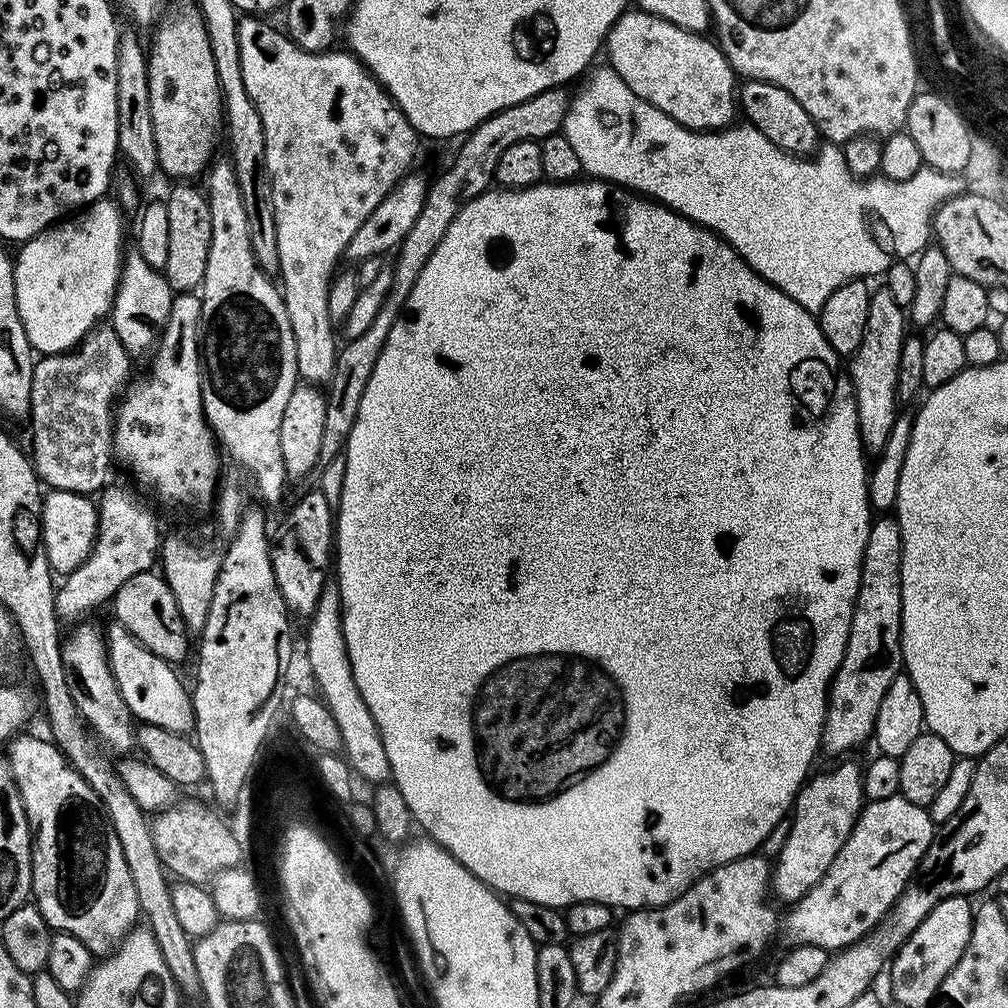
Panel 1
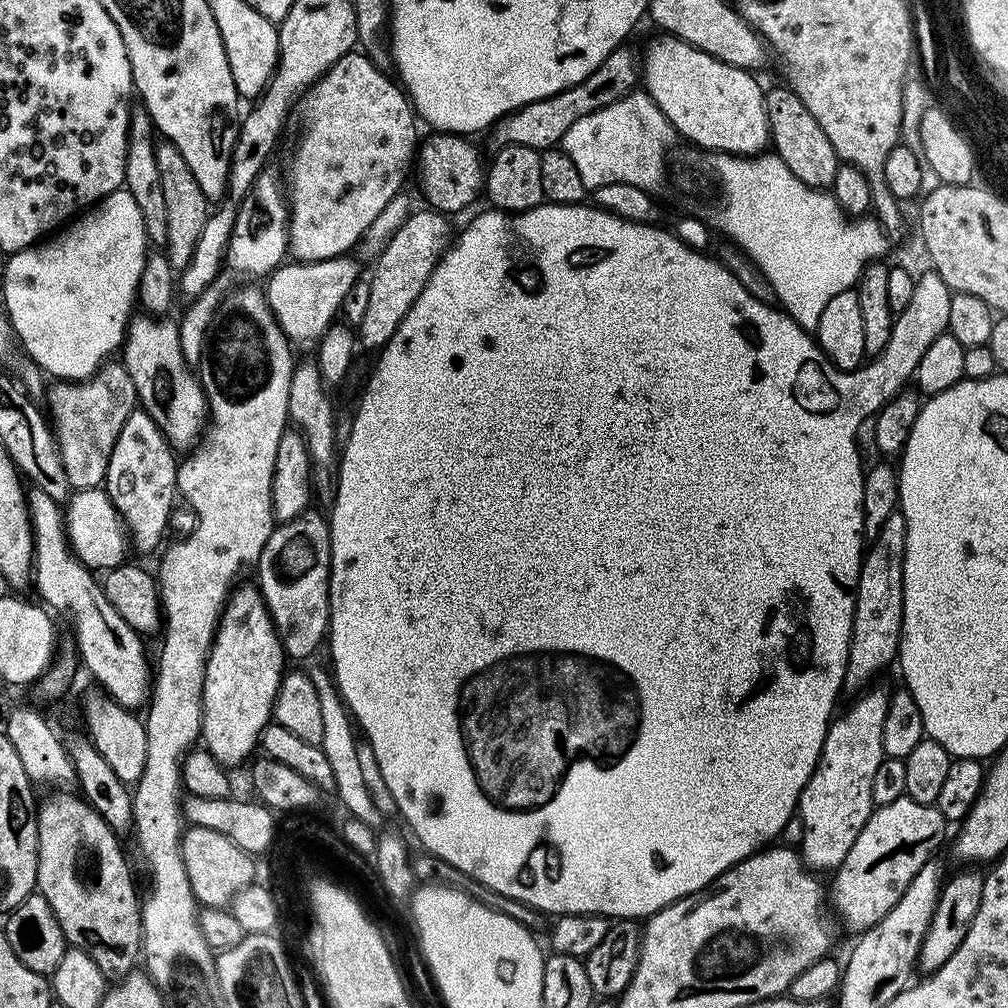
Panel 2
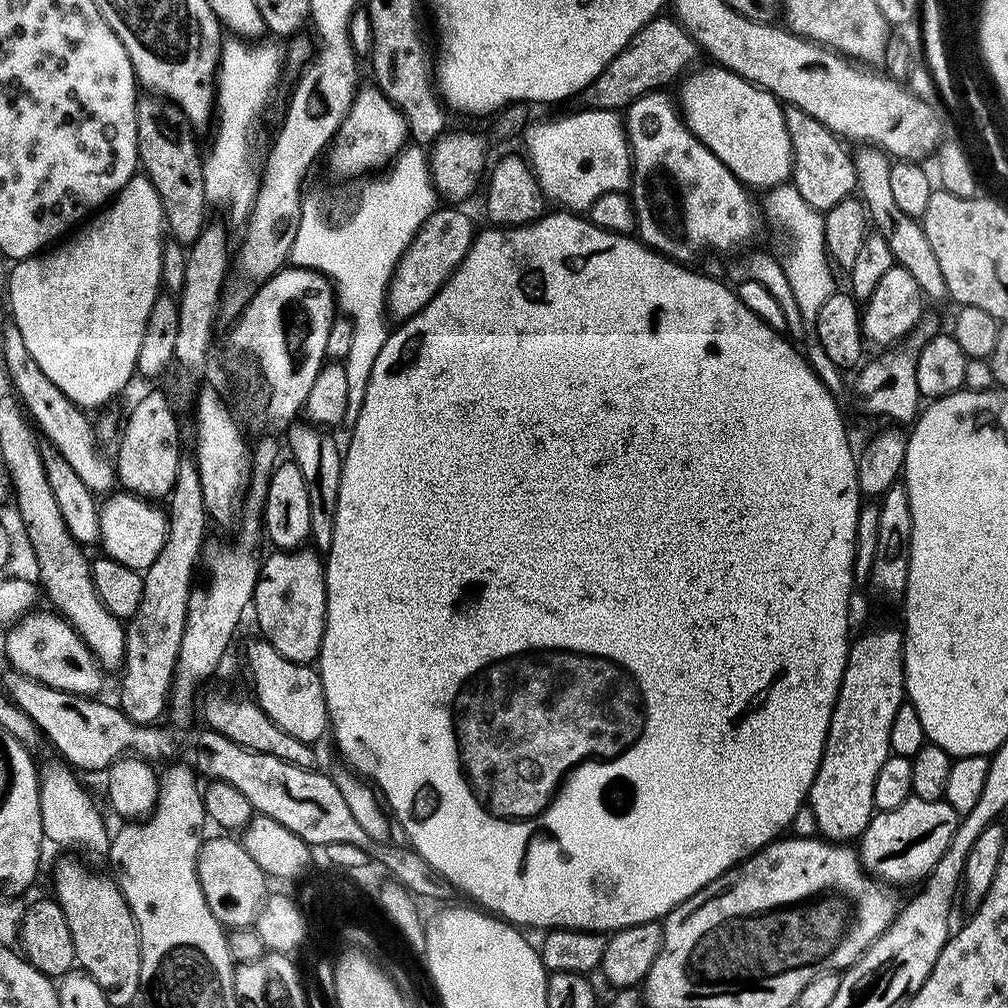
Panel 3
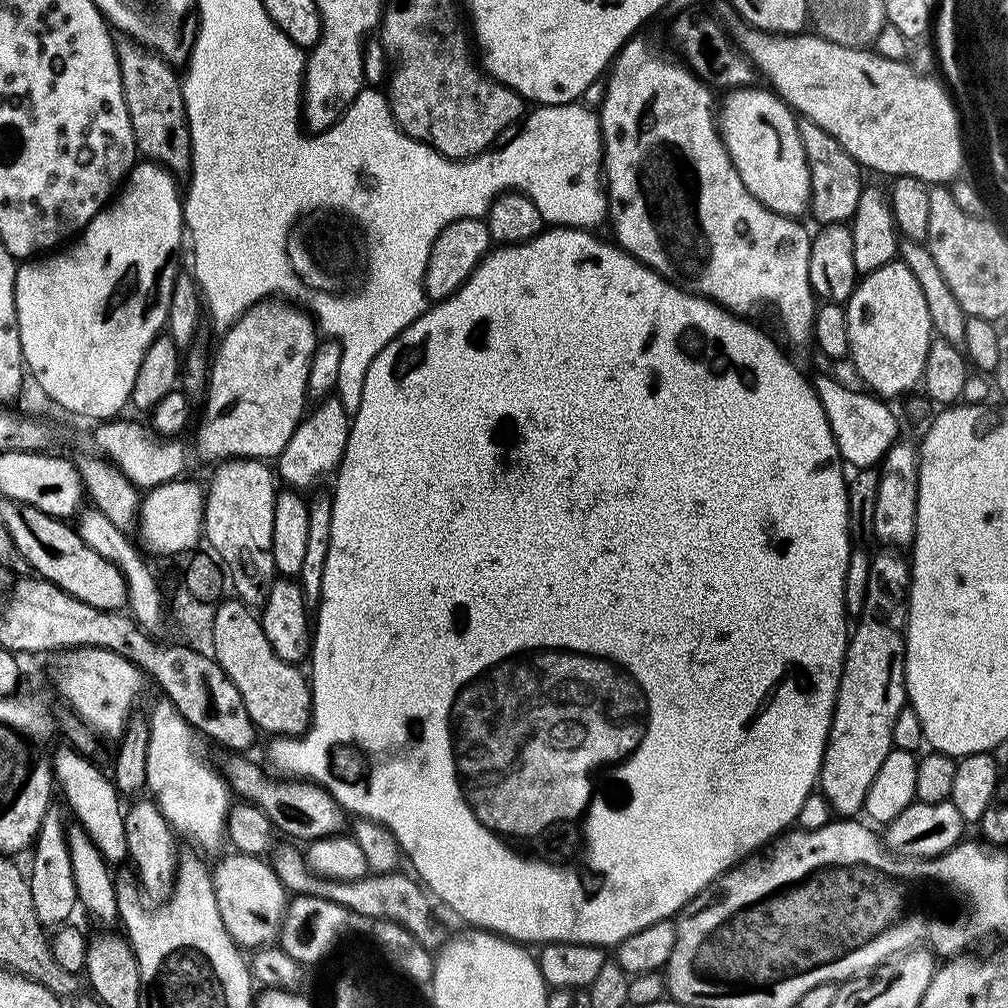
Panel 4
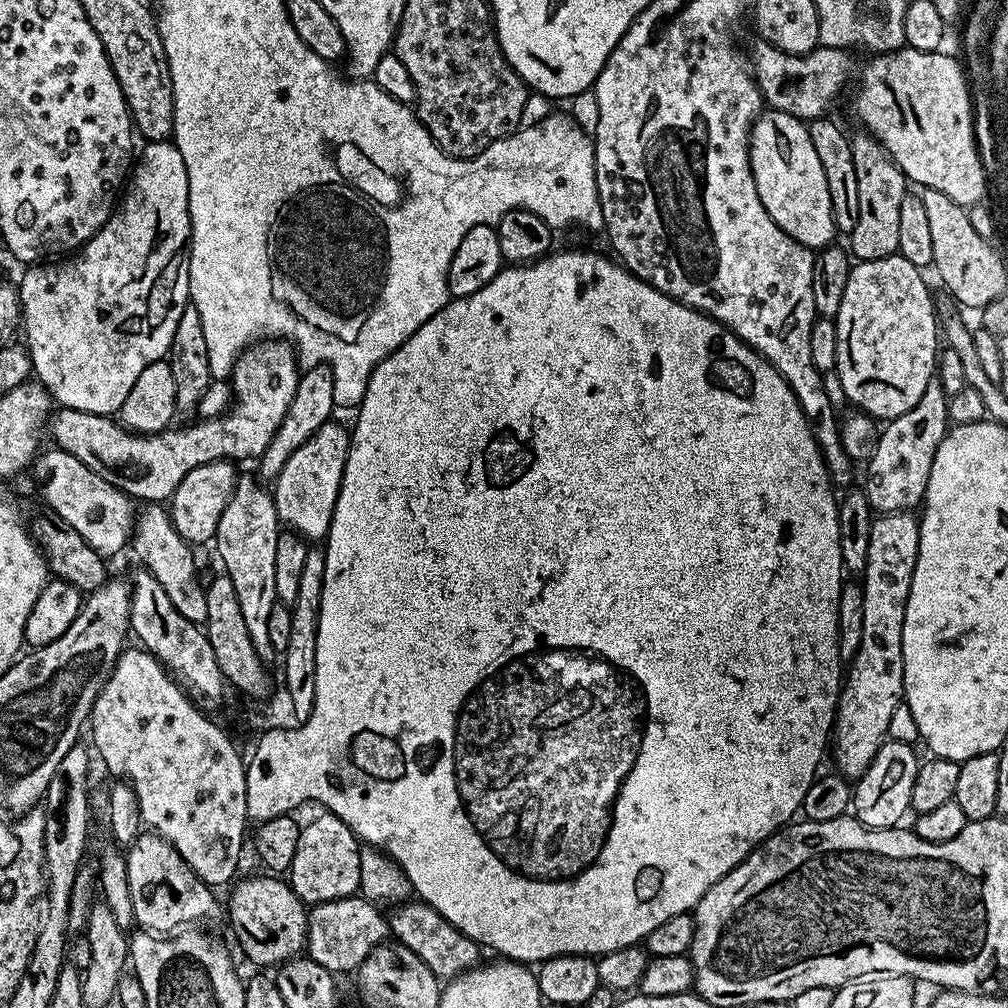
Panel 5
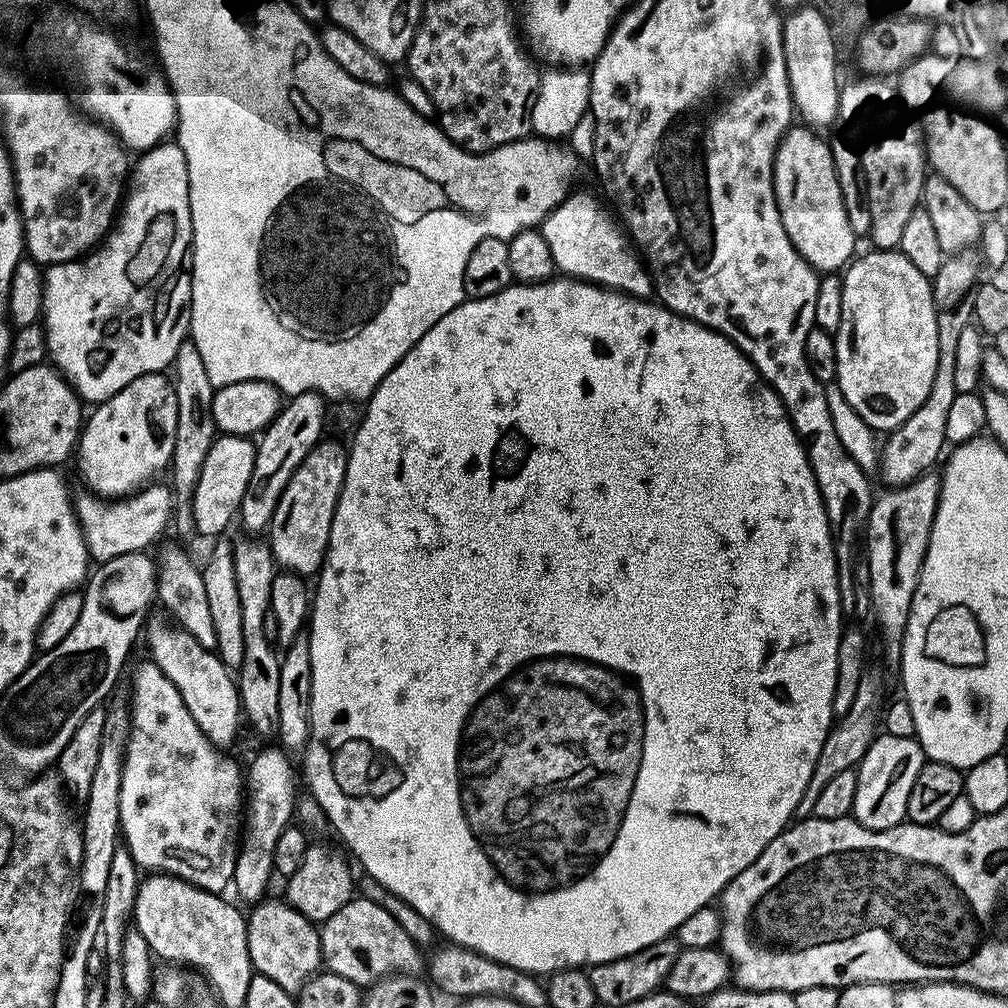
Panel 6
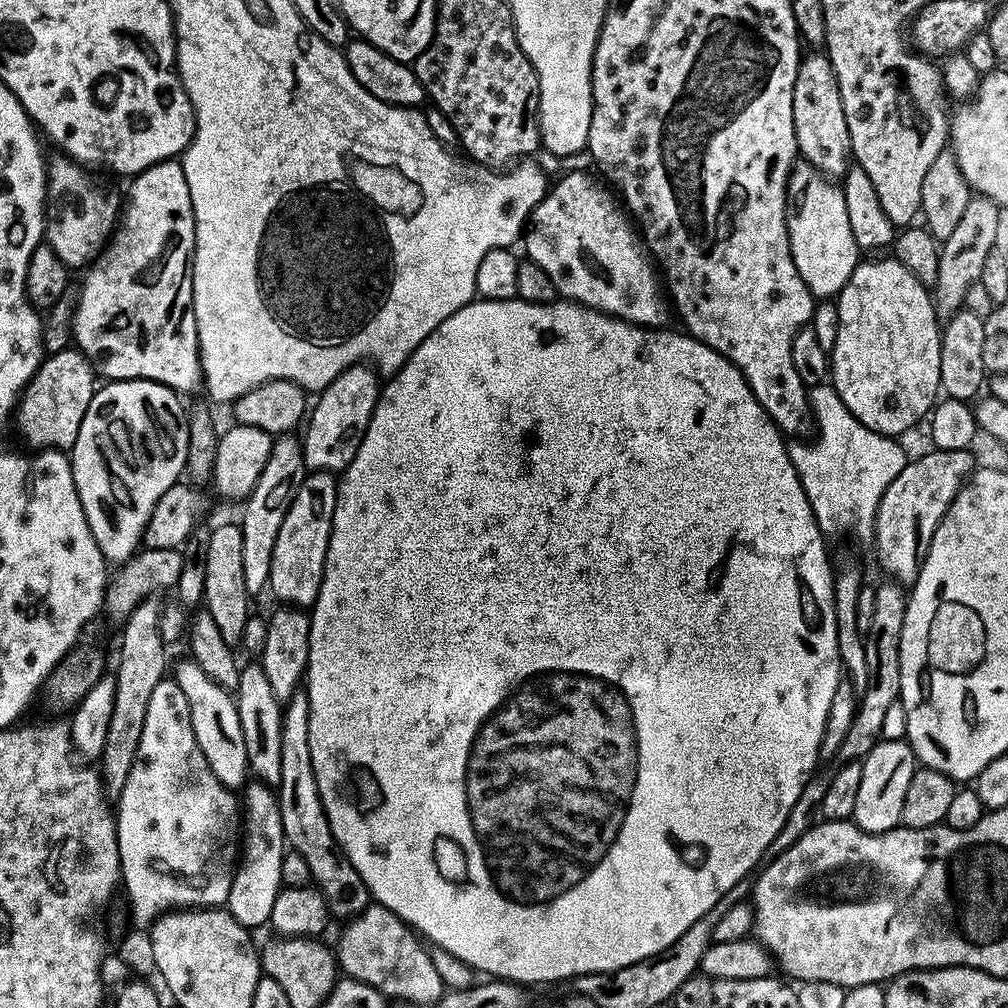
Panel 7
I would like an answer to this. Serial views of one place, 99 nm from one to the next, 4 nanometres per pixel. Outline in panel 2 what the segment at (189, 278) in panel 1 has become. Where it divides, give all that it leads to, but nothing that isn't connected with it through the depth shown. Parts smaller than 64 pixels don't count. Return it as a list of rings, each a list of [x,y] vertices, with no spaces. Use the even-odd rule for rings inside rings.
[[[157,143],[158,174],[162,178],[162,195],[166,198],[166,232],[168,246],[166,255],[170,266],[177,270],[184,269],[194,258],[194,248],[198,246],[198,238],[202,238],[202,230],[206,227],[210,211],[210,201],[202,189],[198,187],[190,166],[186,166],[186,158],[178,154],[173,144]]]

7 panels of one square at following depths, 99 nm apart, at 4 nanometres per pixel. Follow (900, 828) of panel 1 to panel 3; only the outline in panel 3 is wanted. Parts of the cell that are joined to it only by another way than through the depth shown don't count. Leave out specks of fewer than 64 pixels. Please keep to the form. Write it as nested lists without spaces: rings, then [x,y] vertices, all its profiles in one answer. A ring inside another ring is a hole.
[[[911,795],[894,810],[877,811],[858,840],[858,855],[864,871],[889,886],[923,881],[934,870],[938,858],[946,854],[957,823],[957,812],[944,799],[923,800]]]

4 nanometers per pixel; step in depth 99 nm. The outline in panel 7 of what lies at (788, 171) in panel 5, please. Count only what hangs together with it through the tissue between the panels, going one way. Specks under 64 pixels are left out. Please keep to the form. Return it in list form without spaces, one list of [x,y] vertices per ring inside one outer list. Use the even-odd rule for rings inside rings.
[[[797,162],[792,165],[792,172],[788,175],[788,241],[790,242],[790,250],[794,258],[794,266],[798,270],[798,274],[802,278],[802,282],[806,282],[806,286],[812,291],[813,297],[816,298],[836,298],[839,297],[841,290],[846,286],[846,282],[850,278],[850,274],[854,274],[856,265],[861,263],[862,249],[854,242],[854,230],[850,230],[850,217],[846,214],[846,198],[844,197],[843,187],[836,188],[831,179],[824,173],[807,162]]]

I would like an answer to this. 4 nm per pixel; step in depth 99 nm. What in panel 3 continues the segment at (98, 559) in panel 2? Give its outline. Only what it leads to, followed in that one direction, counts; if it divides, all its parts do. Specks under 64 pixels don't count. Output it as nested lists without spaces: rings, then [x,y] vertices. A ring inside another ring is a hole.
[[[116,490],[100,504],[99,547],[104,547],[103,555],[130,566],[135,572],[143,573],[158,558],[158,550],[166,542],[168,517],[163,507],[155,508],[155,503],[129,491]]]

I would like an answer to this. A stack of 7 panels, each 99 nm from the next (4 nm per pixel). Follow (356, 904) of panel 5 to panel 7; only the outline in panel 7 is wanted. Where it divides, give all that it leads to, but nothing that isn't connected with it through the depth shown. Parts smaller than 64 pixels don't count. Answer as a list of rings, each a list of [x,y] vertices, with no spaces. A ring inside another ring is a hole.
[[[375,902],[369,903],[368,907],[345,928],[348,929],[341,934],[340,941],[334,944],[338,968],[345,977],[374,986],[385,998],[394,996],[398,1000],[409,1000],[412,1004],[434,1006],[438,998],[444,995],[444,983],[442,978],[438,978],[438,970],[434,970],[434,962],[430,962],[428,948],[422,943],[421,937],[403,920],[399,920],[391,910]]]

